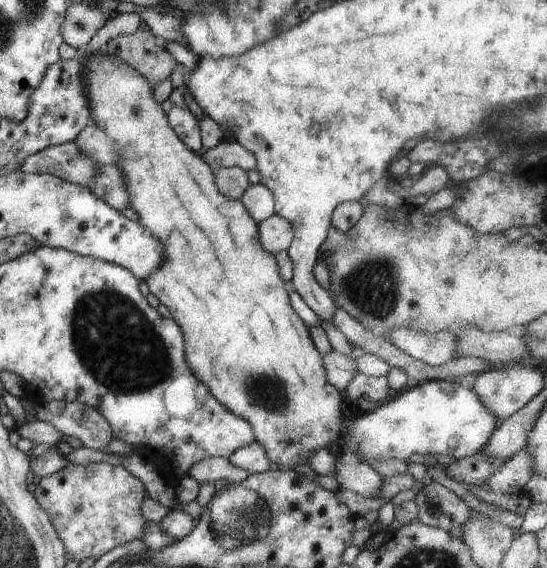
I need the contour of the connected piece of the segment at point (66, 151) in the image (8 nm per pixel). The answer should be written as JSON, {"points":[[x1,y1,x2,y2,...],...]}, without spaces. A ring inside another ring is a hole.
{"points":[[73,141,52,145,28,155,21,161,18,170,21,173,36,173,54,175,57,179,87,186,93,183,95,171,100,163,83,157,79,147]]}

